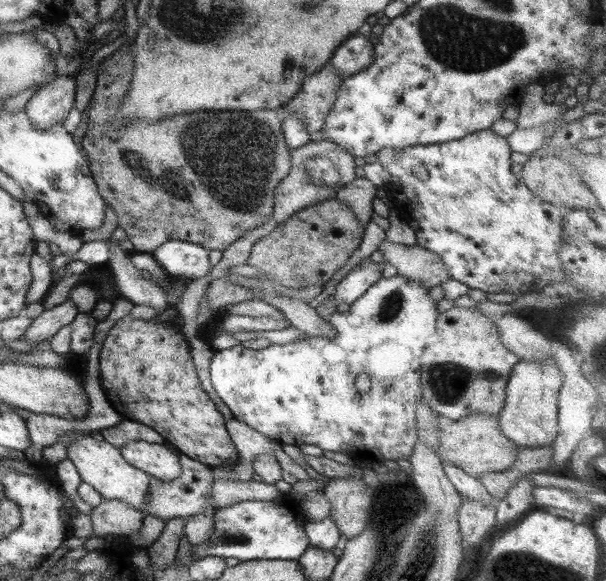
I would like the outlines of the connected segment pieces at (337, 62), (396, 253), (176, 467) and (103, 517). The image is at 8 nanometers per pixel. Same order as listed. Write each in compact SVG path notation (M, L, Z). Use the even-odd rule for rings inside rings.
M357 33L348 37L334 51L329 66L338 77L345 79L366 70L373 62L373 53L374 44L370 42L369 37L364 33Z
M385 237L378 250L384 255L386 263L390 262L396 268L398 275L412 278L426 288L438 286L452 277L445 270L444 262L438 254L417 244L396 244Z
M142 440L128 441L120 446L120 452L130 466L158 480L170 482L182 473L180 455L172 452L164 444L148 443Z
M104 499L98 506L93 507L90 516L96 537L119 535L130 538L140 530L145 512L134 510L122 500Z

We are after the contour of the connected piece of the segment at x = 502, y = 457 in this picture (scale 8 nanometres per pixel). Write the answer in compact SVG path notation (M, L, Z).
M476 412L460 420L444 421L440 426L438 442L438 454L444 460L477 479L486 472L502 472L512 468L516 451L521 448L501 432L498 416L488 416L484 412Z

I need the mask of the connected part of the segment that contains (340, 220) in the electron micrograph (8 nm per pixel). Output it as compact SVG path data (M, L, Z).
M337 199L326 200L304 208L252 245L246 263L268 276L267 280L288 288L324 286L346 265L360 246L365 226L352 208Z

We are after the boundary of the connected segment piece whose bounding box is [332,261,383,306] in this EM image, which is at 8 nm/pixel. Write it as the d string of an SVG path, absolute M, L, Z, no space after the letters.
M368 261L356 269L352 269L341 281L336 285L334 296L335 305L341 302L352 304L358 297L361 297L370 286L374 286L376 281L382 276L382 264L374 261Z

